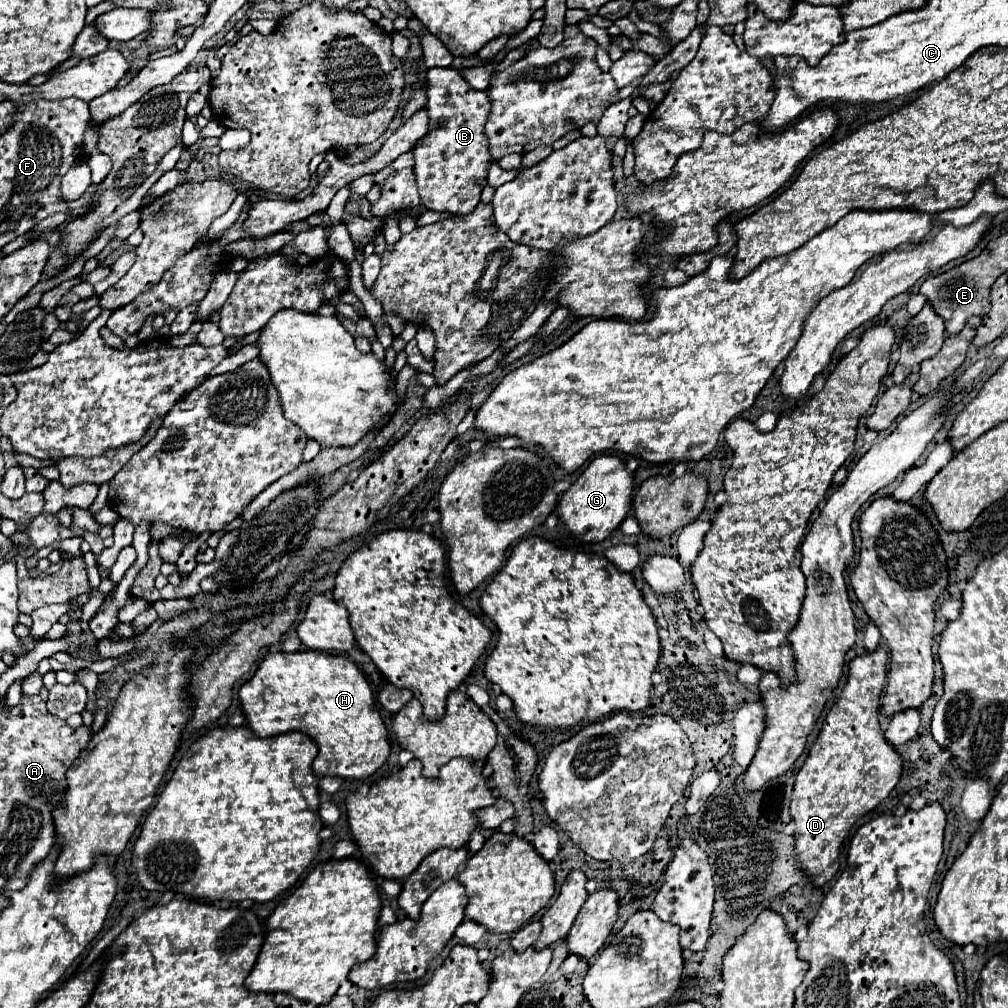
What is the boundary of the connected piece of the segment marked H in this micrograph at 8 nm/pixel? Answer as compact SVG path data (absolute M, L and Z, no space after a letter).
M313 650L303 652L269 652L251 680L239 688L241 710L245 714L247 726L257 736L275 736L285 732L307 734L317 746L319 754L313 760L315 776L339 776L351 780L363 780L371 776L389 756L389 738L385 724L379 716L371 686L367 684L363 672L347 658L339 654L323 654Z

